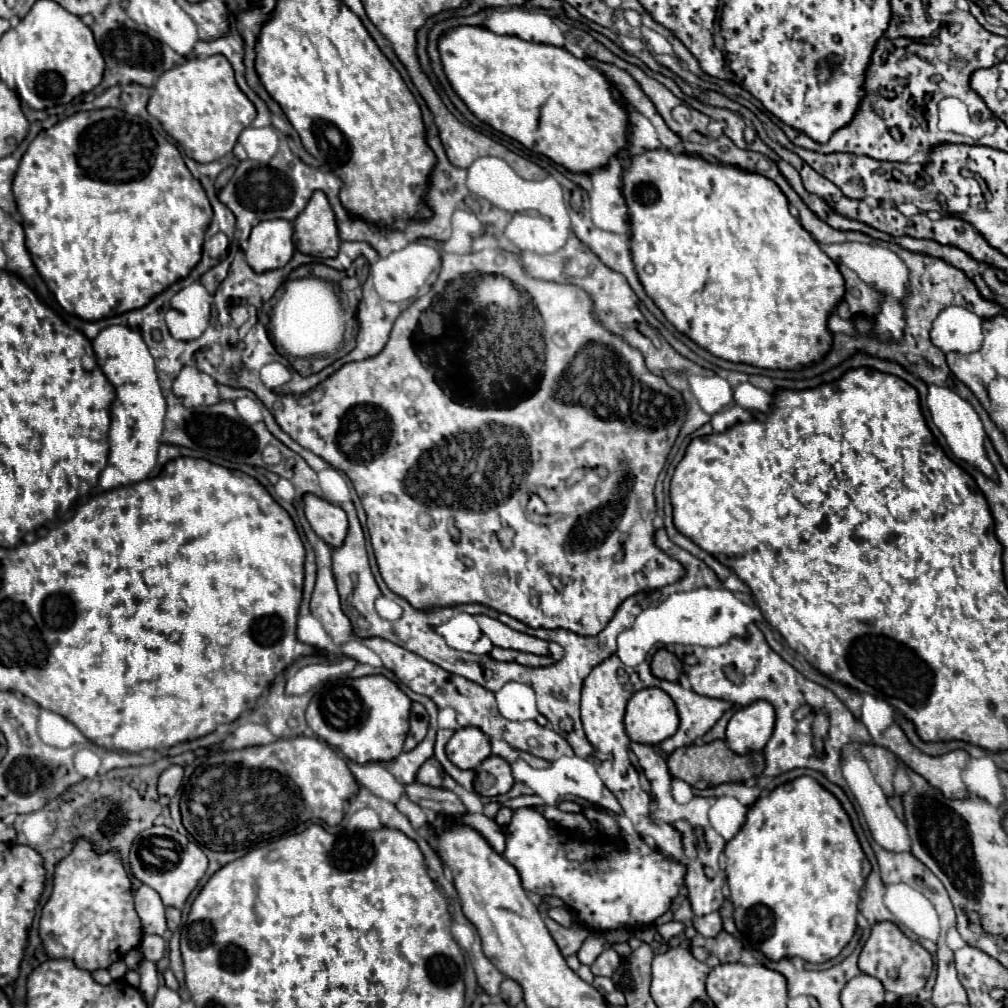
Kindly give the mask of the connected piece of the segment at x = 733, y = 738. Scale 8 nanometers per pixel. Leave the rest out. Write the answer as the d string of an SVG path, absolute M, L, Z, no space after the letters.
M753 702L733 714L727 724L727 744L737 754L765 748L775 728L775 710L769 702Z

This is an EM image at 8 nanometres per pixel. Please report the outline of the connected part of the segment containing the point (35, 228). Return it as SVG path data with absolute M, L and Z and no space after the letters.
M115 108L77 112L69 118L65 118L63 122L55 124L53 128L39 132L37 138L29 144L27 154L21 158L19 170L13 180L13 194L15 194L19 214L23 218L23 228L25 228L25 236L27 236L27 250L33 258L35 268L39 270L39 274L45 280L45 284L49 286L49 290L55 294L61 308L65 312L79 316L81 320L89 320L89 322L143 308L159 292L167 290L171 284L185 278L195 268L195 264L201 260L203 236L205 236L205 230L213 218L213 210L207 200L207 194L205 194L203 186L199 184L199 180L195 180L193 174L189 172L189 168L185 166L183 156L177 150L177 146L167 142L165 136L155 132L143 118L129 116L129 114L115 110Z

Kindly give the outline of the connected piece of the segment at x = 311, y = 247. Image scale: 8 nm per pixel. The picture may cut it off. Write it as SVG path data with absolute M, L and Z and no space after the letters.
M315 192L311 196L311 200L307 202L307 208L295 218L293 226L295 226L293 242L299 252L315 256L315 258L335 258L337 256L341 240L339 240L339 232L337 232L337 224L335 224L335 214L323 192Z

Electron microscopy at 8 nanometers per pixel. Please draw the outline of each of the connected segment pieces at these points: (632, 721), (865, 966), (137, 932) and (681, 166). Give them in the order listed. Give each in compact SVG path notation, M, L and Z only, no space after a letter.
M645 688L631 696L625 714L625 728L633 742L657 746L675 734L679 716L675 702L661 688Z
M879 922L873 926L871 936L859 954L859 968L861 972L881 980L885 990L897 996L905 996L925 986L933 970L933 960L931 960L931 954L921 944L909 940L893 922Z
M75 840L73 850L59 860L53 874L53 892L43 906L39 920L39 936L47 958L71 960L77 968L95 972L99 968L109 968L113 962L123 958L129 950L141 944L143 928L141 920L133 908L131 878L123 868L119 852L97 852L89 840Z
M665 148L645 150L639 156L631 158L629 168L623 170L621 176L621 194L625 198L629 210L629 246L631 258L643 284L647 296L657 304L657 308L665 314L665 318L683 334L687 334L697 346L707 350L709 354L729 360L743 362L757 368L779 368L779 370L795 370L807 366L811 362L821 360L831 348L831 332L827 328L827 318L839 304L845 294L845 282L837 268L837 264L819 248L815 238L799 224L797 218L789 212L789 200L783 196L781 188L767 180L767 176L759 176L757 172L743 172L731 164L709 162L699 154L671 154Z

